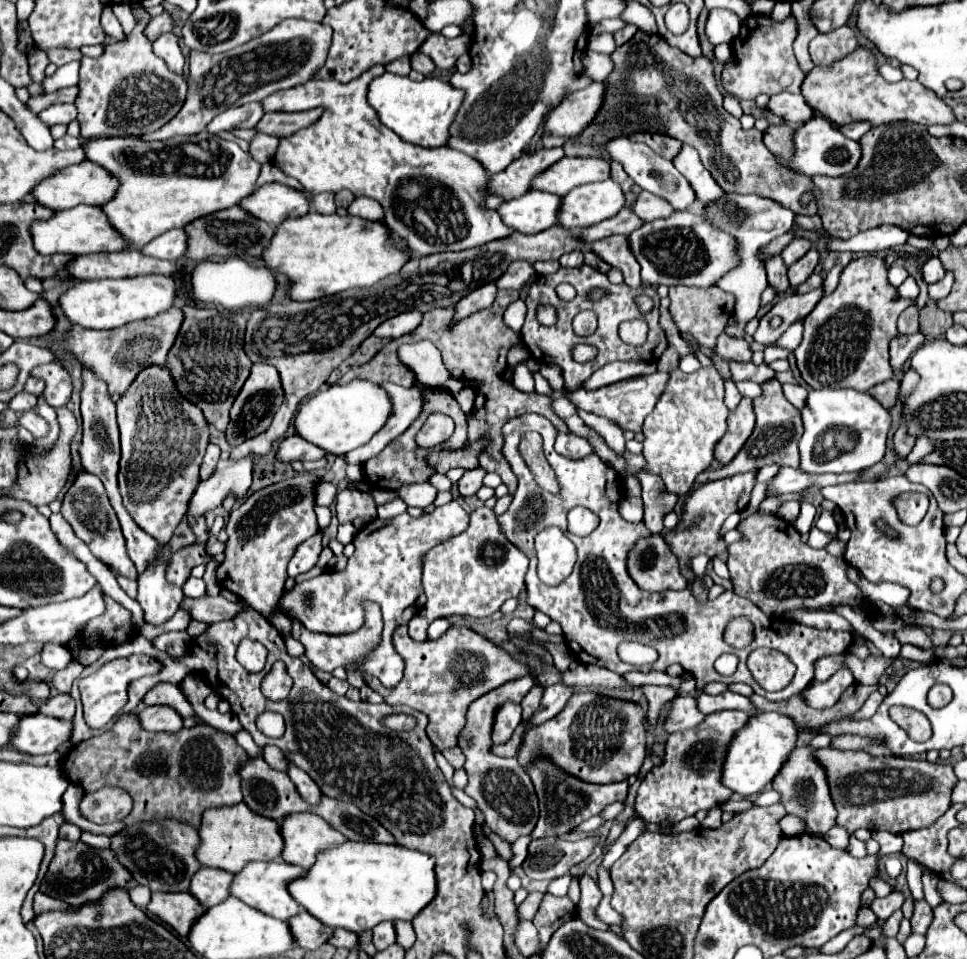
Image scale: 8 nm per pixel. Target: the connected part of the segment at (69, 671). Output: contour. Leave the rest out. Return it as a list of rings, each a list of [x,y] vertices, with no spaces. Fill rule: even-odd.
[[[72,660],[64,670],[56,672],[56,676],[54,676],[54,680],[52,680],[52,686],[54,686],[58,692],[70,692],[72,682],[82,674],[82,670],[84,670],[84,666],[82,666],[80,662]]]

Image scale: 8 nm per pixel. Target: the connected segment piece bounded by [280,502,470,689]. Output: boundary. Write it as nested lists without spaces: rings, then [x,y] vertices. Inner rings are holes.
[[[450,502],[446,506],[438,506],[434,512],[424,514],[422,518],[412,518],[406,512],[392,520],[372,520],[368,522],[356,536],[354,536],[354,554],[348,560],[348,566],[342,574],[324,572],[318,578],[306,580],[296,584],[292,592],[282,596],[282,608],[292,610],[294,616],[304,624],[310,632],[324,632],[324,634],[352,634],[362,628],[362,604],[374,602],[382,610],[384,630],[382,642],[370,650],[370,658],[362,664],[346,666],[348,684],[360,689],[365,685],[364,674],[376,676],[384,686],[392,688],[402,680],[404,662],[396,654],[392,646],[392,632],[408,624],[414,614],[422,610],[426,604],[426,594],[422,590],[422,568],[420,556],[434,548],[440,542],[450,540],[452,536],[462,534],[468,528],[468,514],[462,512],[458,502]],[[310,594],[310,608],[306,608],[306,596]]]

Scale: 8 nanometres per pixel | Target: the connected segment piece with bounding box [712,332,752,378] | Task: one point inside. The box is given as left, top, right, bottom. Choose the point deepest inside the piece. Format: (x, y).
(726, 349)

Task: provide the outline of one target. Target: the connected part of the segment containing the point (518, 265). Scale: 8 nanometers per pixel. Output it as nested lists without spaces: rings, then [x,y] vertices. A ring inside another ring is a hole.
[[[523,260],[512,262],[495,284],[498,289],[511,289],[522,292],[522,288],[528,284],[530,279],[536,275],[531,263]]]

